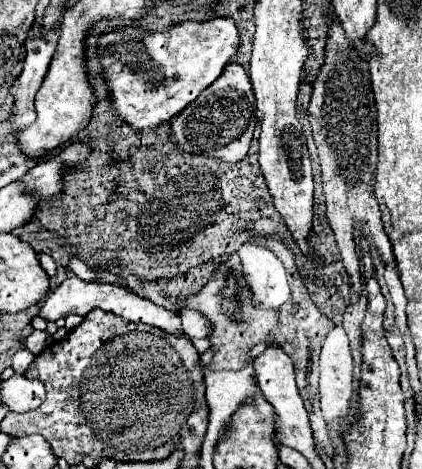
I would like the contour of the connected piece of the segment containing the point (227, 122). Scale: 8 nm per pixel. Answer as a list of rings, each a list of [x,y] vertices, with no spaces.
[[[228,64],[218,80],[214,80],[202,94],[188,104],[172,122],[176,144],[192,154],[214,156],[226,162],[240,162],[250,148],[256,126],[256,98],[246,70],[238,64]]]

